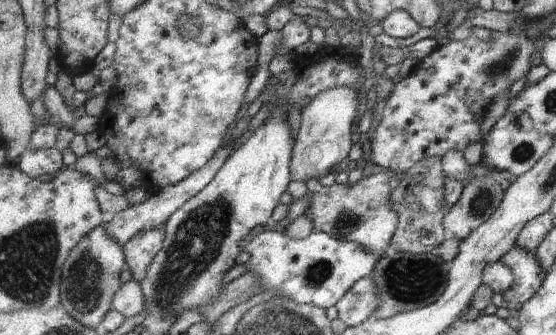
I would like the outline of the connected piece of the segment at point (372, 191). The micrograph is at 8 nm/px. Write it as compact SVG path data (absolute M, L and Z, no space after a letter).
M379 170L366 176L354 185L333 183L323 186L317 179L309 180L306 197L310 202L306 215L311 219L315 230L327 232L334 238L363 244L376 254L385 255L391 251L393 236L398 228L400 217L394 210L389 179L393 171Z

